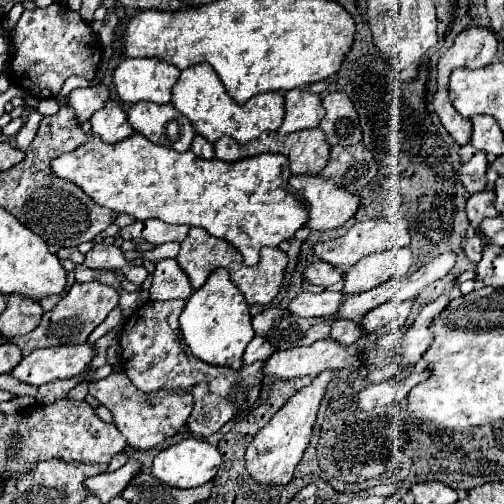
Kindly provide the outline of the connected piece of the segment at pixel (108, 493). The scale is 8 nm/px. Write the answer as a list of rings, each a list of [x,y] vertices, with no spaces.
[[[130,459],[128,465],[124,465],[124,467],[118,469],[118,471],[90,477],[90,479],[88,479],[88,491],[90,491],[92,495],[98,495],[100,501],[108,503],[112,497],[120,495],[120,493],[128,487],[128,483],[130,483],[140,471],[142,471],[142,463]]]

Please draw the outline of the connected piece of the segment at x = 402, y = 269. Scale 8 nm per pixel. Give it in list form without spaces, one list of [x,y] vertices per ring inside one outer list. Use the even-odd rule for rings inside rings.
[[[408,247],[372,253],[346,271],[342,293],[362,293],[396,277],[402,279],[412,267],[412,251]]]

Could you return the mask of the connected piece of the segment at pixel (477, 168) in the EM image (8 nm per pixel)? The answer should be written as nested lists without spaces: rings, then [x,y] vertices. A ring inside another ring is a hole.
[[[478,151],[468,163],[460,167],[460,179],[464,181],[464,187],[468,189],[468,193],[476,193],[486,187],[488,183],[486,169],[488,169],[488,159],[482,151]]]

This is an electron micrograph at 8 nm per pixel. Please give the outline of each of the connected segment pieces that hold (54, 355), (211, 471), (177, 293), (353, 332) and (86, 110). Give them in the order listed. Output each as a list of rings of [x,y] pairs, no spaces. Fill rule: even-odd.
[[[92,343],[82,345],[58,345],[58,347],[44,347],[36,349],[28,357],[20,361],[12,375],[18,381],[30,385],[46,385],[54,379],[72,379],[78,377],[96,357]]]
[[[188,437],[188,439],[180,441],[180,443],[160,451],[154,457],[152,473],[160,481],[164,481],[166,485],[172,485],[172,487],[178,487],[178,489],[192,489],[192,487],[200,487],[200,485],[212,481],[220,465],[222,465],[222,455],[220,455],[216,445],[210,445],[206,439]]]
[[[162,259],[156,263],[156,271],[152,275],[150,299],[188,299],[194,287],[190,285],[188,275],[180,269],[176,259]]]
[[[338,319],[336,325],[332,325],[332,337],[336,337],[340,343],[352,345],[362,337],[362,325],[354,319]]]
[[[100,83],[100,85],[92,85],[88,89],[74,89],[68,97],[68,105],[74,107],[78,121],[86,121],[90,119],[98,109],[102,109],[106,105],[110,97],[110,89],[108,85]]]

